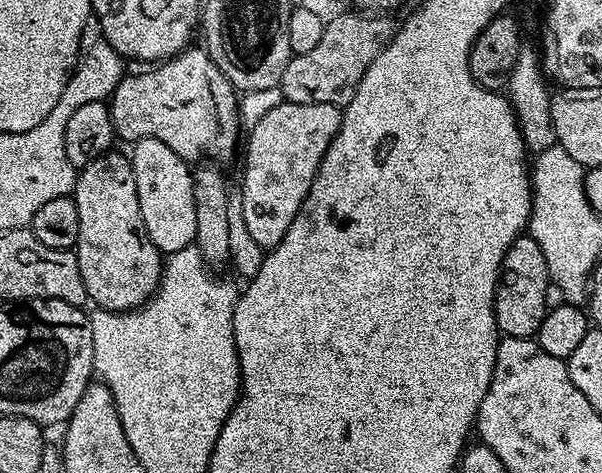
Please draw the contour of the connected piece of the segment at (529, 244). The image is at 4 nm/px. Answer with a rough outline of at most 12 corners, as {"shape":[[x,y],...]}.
{"shape":[[522,234],[494,298],[497,329],[536,337],[549,309],[547,260]]}

